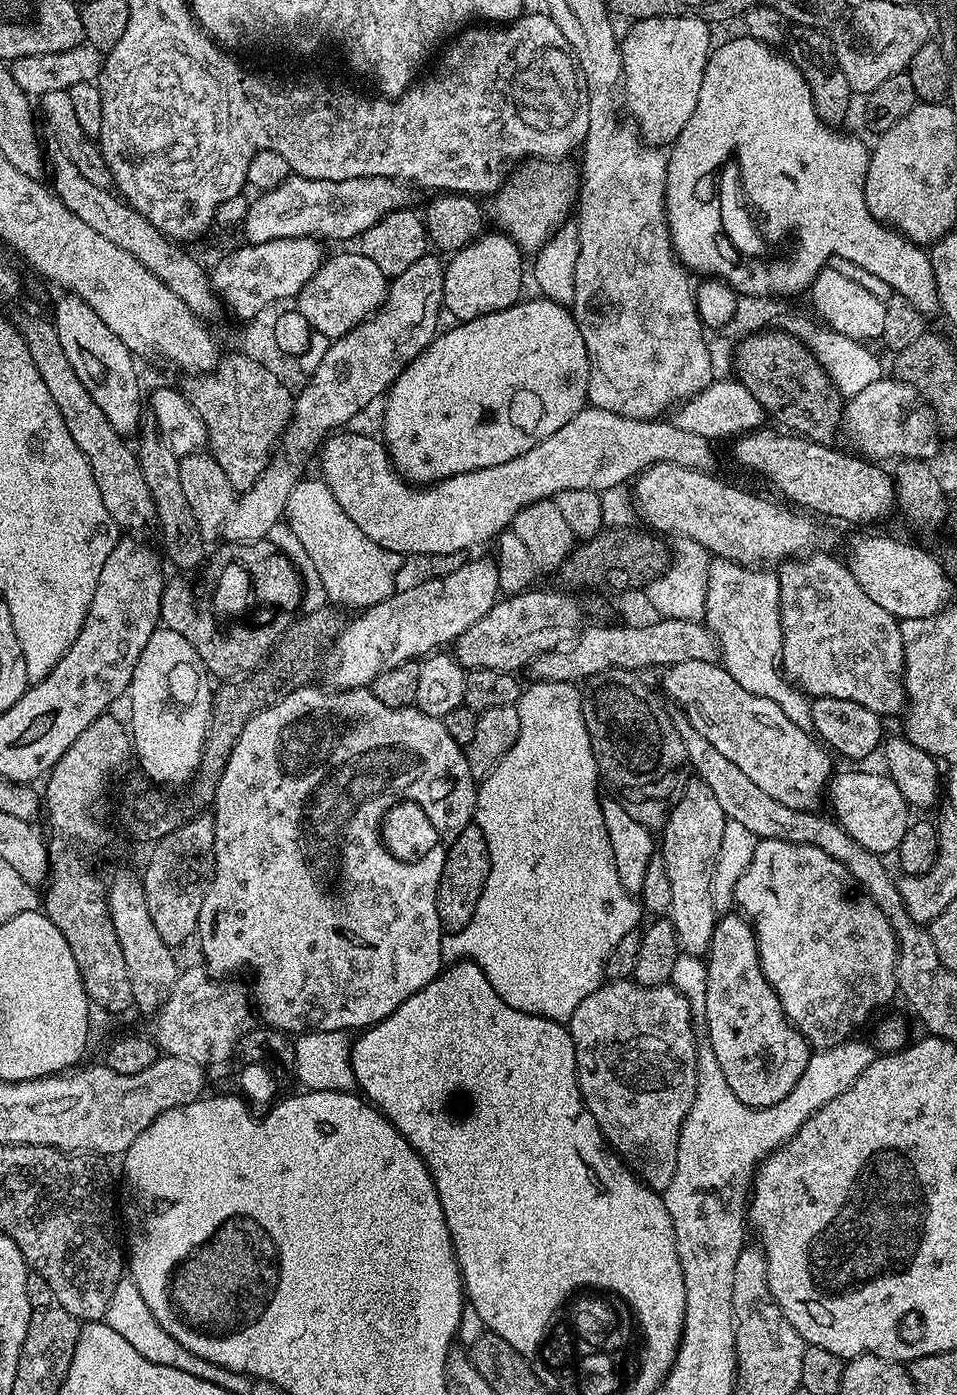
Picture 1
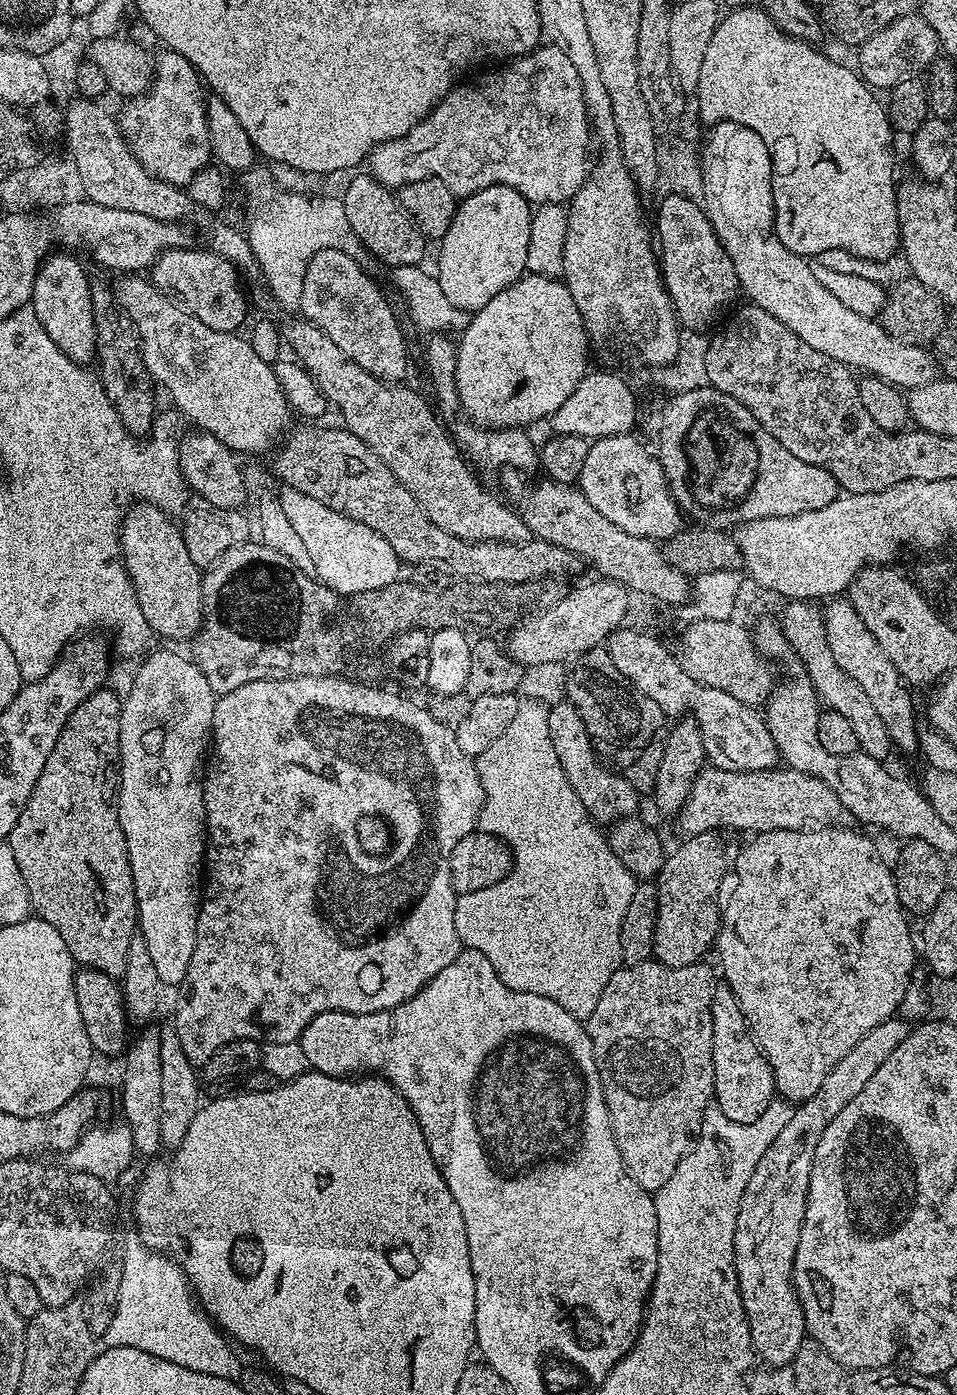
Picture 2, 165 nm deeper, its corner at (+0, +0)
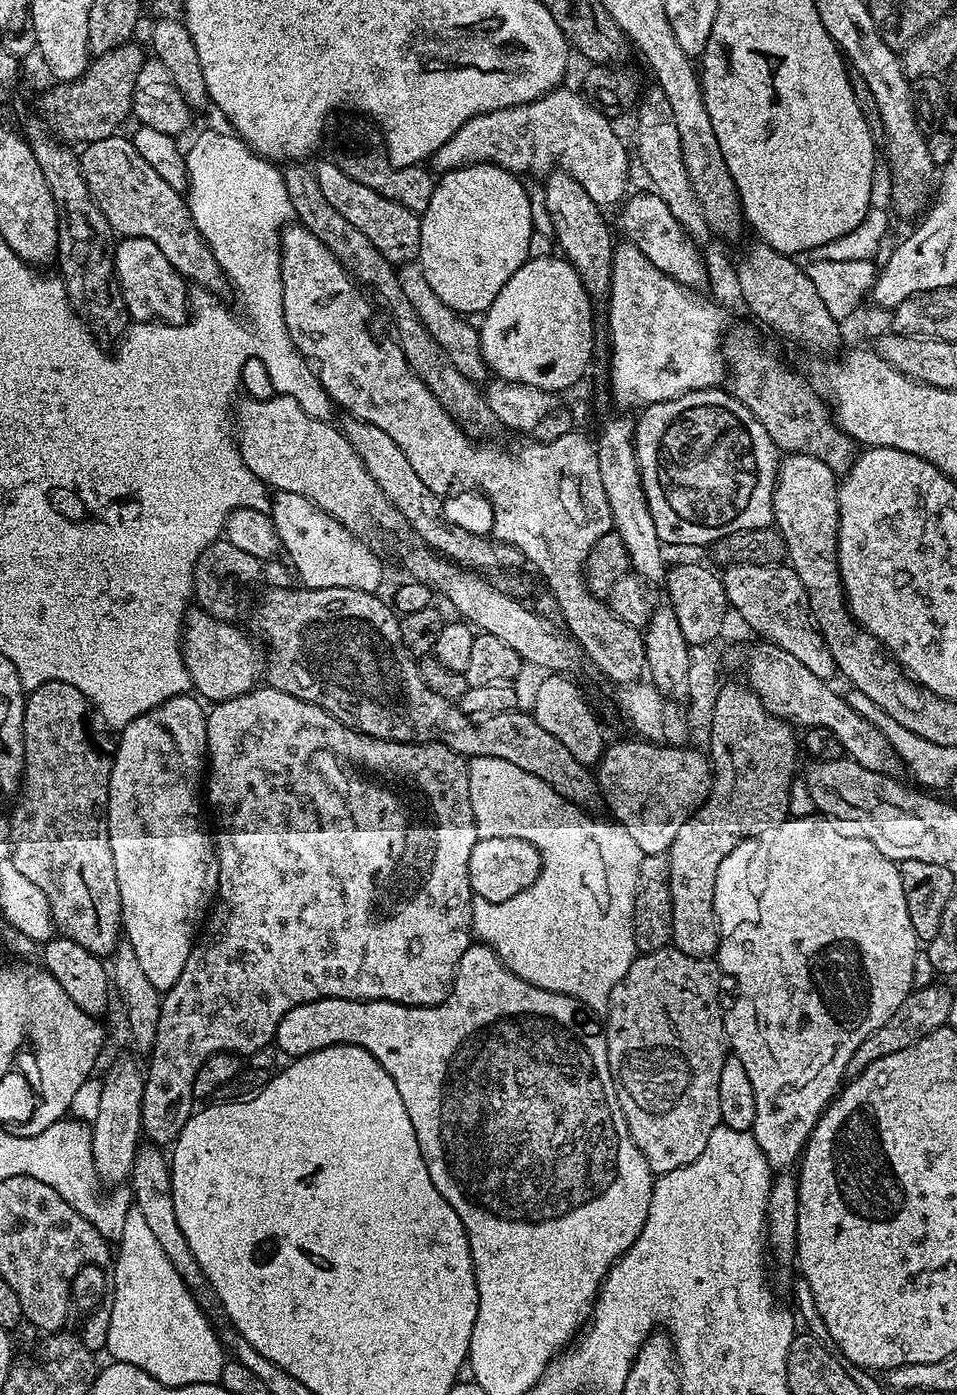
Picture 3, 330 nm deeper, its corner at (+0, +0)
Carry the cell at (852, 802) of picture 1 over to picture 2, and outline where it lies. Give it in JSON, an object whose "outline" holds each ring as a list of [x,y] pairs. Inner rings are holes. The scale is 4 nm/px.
{"outline":[[[787,766],[767,768],[761,772],[705,767],[704,771],[697,774],[690,798],[678,816],[685,837],[717,830],[752,832],[748,834],[774,830],[817,832],[843,825],[844,819],[846,813],[838,794],[834,794],[834,790],[830,790],[822,778],[802,774]]]}

